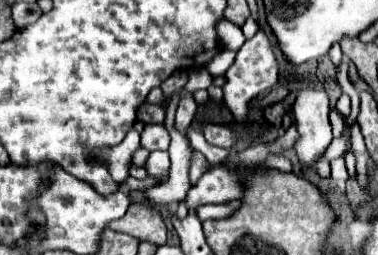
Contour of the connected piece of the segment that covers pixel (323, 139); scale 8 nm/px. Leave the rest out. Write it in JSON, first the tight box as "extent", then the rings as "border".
{"extent":[292,88,332,166],"border":[[[302,88],[292,106],[298,140],[294,150],[302,164],[310,166],[326,154],[326,144],[332,142],[332,128],[328,122],[328,94],[324,90]]]}

